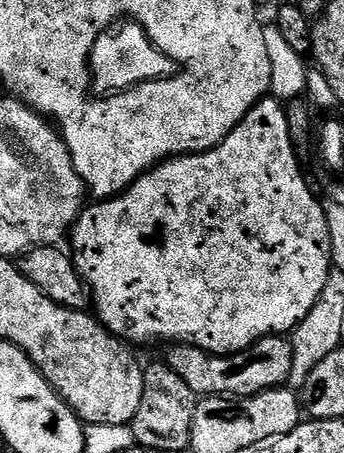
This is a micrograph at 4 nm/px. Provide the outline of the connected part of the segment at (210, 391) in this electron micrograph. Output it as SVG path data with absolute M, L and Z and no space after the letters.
M283 336L263 338L254 342L249 349L240 354L210 354L196 346L175 344L165 355L165 361L197 396L234 396L248 398L266 390L278 390L291 377L293 368L293 348Z

